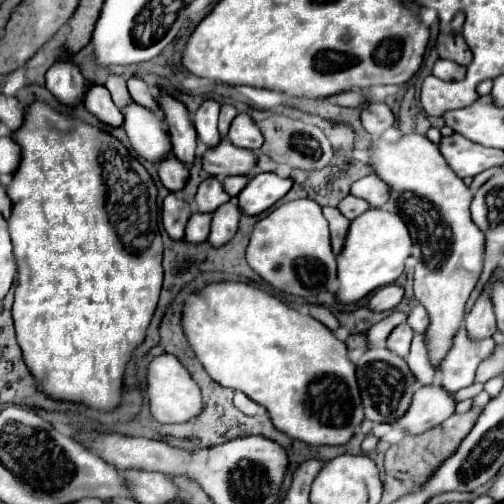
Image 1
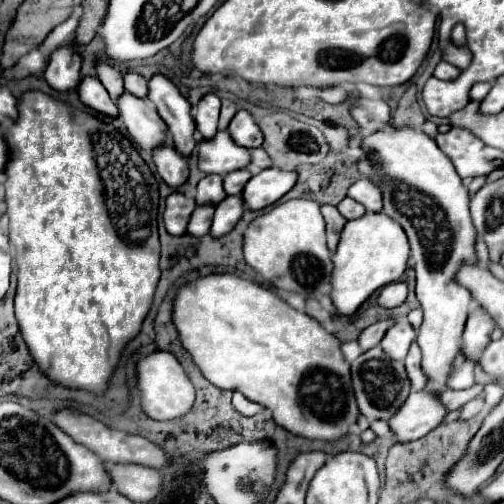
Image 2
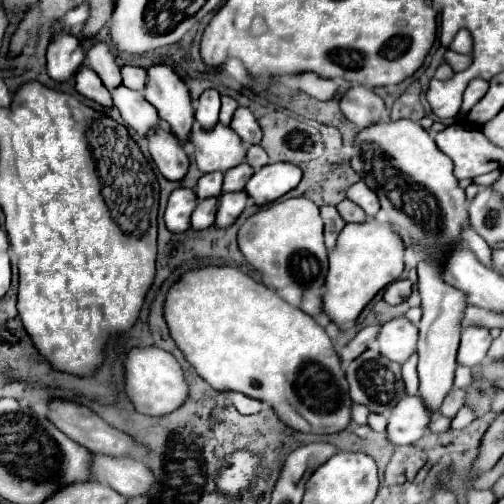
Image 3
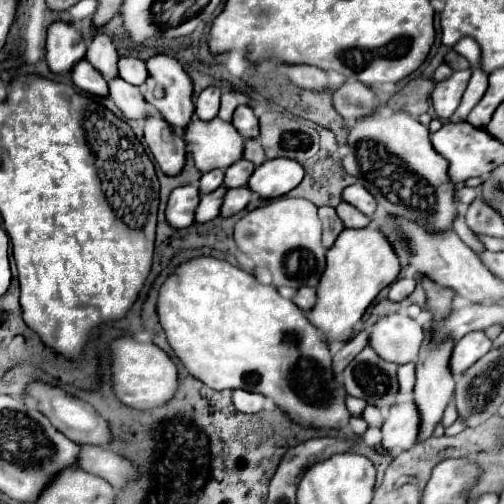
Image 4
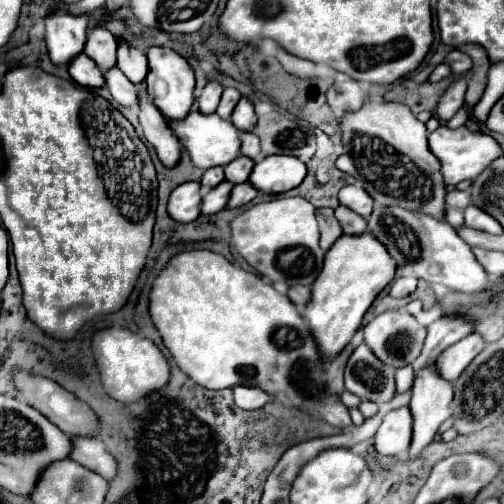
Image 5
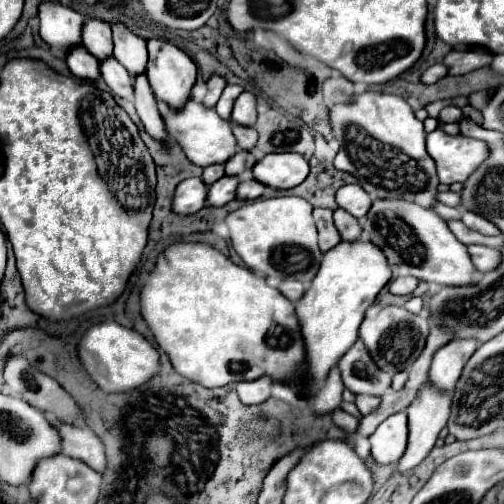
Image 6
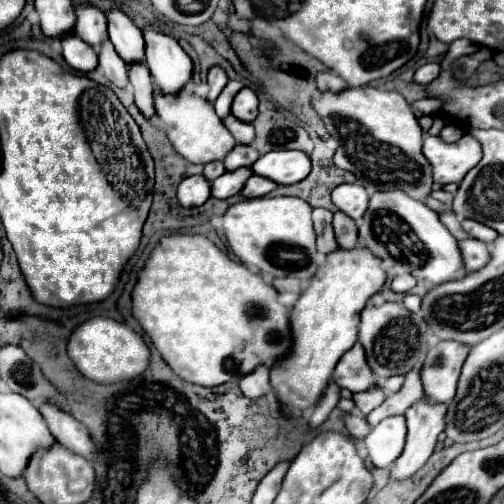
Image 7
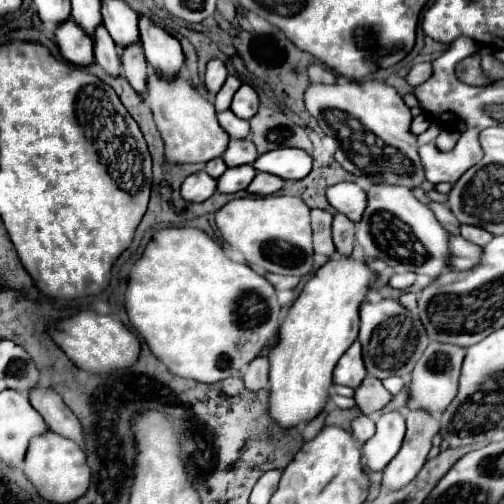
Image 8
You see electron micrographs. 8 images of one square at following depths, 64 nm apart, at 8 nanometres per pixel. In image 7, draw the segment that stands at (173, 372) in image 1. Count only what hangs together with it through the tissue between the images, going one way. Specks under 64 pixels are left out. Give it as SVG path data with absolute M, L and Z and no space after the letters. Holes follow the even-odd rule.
M98 316L74 330L68 344L68 354L74 360L76 368L86 378L98 384L116 384L116 380L132 380L132 376L140 376L140 372L148 368L150 360L150 348L146 346L140 334L136 334L122 322Z

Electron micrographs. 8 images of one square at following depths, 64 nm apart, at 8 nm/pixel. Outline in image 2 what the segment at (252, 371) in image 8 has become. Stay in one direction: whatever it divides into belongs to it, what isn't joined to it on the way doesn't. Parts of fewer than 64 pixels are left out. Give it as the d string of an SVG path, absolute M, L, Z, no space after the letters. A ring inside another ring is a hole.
M234 392L232 404L234 404L234 408L236 408L240 414L244 414L244 416L254 416L254 414L264 412L264 406L248 400L248 398L246 398L244 394L240 394L240 392Z

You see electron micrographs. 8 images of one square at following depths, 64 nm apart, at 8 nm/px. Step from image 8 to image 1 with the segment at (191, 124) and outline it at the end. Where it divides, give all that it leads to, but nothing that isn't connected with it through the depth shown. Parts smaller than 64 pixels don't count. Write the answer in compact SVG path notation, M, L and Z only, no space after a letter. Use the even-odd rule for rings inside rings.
M222 140L216 148L210 148L204 152L204 170L212 176L252 176L256 168L256 152L236 148L228 140Z

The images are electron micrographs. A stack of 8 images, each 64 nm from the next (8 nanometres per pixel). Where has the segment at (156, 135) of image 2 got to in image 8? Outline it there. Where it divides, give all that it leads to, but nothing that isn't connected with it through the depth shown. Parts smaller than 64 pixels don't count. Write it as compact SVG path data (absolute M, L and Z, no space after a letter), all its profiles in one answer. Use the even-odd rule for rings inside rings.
M96 28L96 36L94 36L94 58L96 64L102 66L110 76L120 76L122 68L120 68L120 54L118 48L114 44L114 40L110 38L108 30Z

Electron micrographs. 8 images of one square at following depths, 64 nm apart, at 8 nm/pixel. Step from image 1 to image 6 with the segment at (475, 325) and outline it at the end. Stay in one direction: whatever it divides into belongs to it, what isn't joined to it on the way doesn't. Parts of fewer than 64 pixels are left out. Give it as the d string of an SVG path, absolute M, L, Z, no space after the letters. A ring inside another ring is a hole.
M472 338L452 340L446 346L442 346L434 354L430 374L428 374L430 382L452 392L460 378L464 364L470 360L470 356L472 356L472 352L476 352L476 348L478 348L478 340L472 340Z

